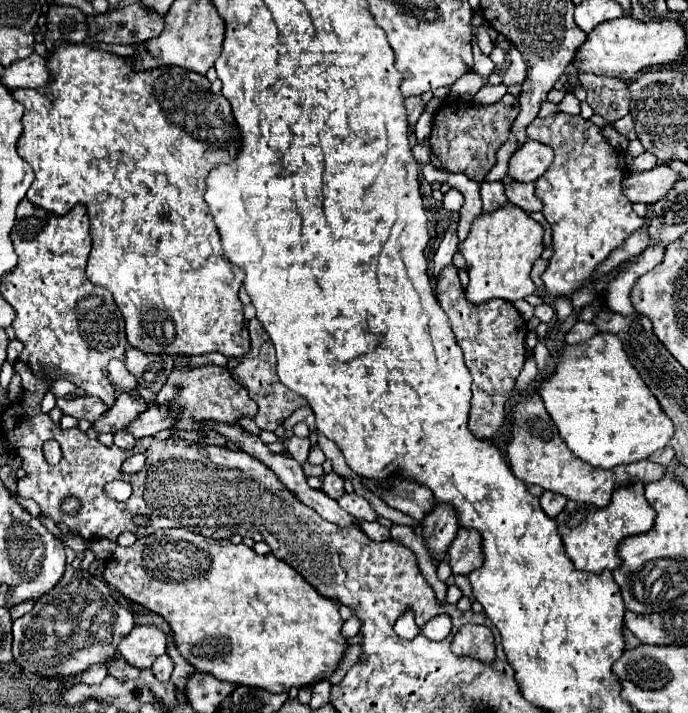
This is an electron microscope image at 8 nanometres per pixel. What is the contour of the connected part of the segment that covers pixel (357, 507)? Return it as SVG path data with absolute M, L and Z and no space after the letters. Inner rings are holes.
M345 493L343 497L337 499L337 503L339 503L339 507L343 507L347 513L351 513L357 519L365 519L365 521L375 521L377 519L377 513L369 505L369 501L359 497L359 495L355 495L355 493L353 495Z

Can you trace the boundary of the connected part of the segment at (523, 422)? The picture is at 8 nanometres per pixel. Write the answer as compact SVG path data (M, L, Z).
M531 395L513 407L511 435L513 439L507 447L507 457L509 457L509 467L515 477L519 477L525 485L533 483L533 485L543 487L545 491L559 493L571 501L591 503L599 509L609 503L611 493L621 485L629 485L635 481L651 483L651 481L659 481L665 477L665 467L649 459L637 461L631 465L619 465L615 469L597 469L581 461L557 435L557 427L553 419L549 417L549 413L545 411L545 405L539 395Z

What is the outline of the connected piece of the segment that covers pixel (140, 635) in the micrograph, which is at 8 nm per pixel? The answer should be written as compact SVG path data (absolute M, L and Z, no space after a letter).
M139 625L119 643L119 653L127 663L147 669L165 653L165 633L155 625Z

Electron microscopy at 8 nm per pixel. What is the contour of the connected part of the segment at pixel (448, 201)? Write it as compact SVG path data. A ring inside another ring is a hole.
M451 189L451 191L445 193L445 197L443 197L443 205L445 205L447 211L457 213L457 211L461 209L461 205L463 205L463 195L461 195L457 189Z

